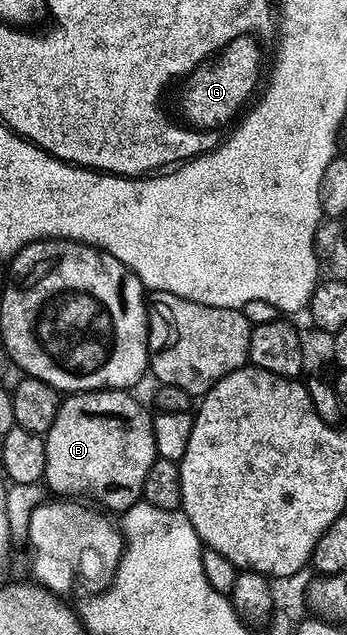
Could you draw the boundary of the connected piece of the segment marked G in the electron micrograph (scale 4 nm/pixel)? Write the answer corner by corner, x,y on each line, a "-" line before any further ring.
252,35
234,37
215,57
188,72
180,91
180,111
185,124
196,129
212,129
208,127
231,124
241,114
240,106
251,97
260,79
260,47
254,40

